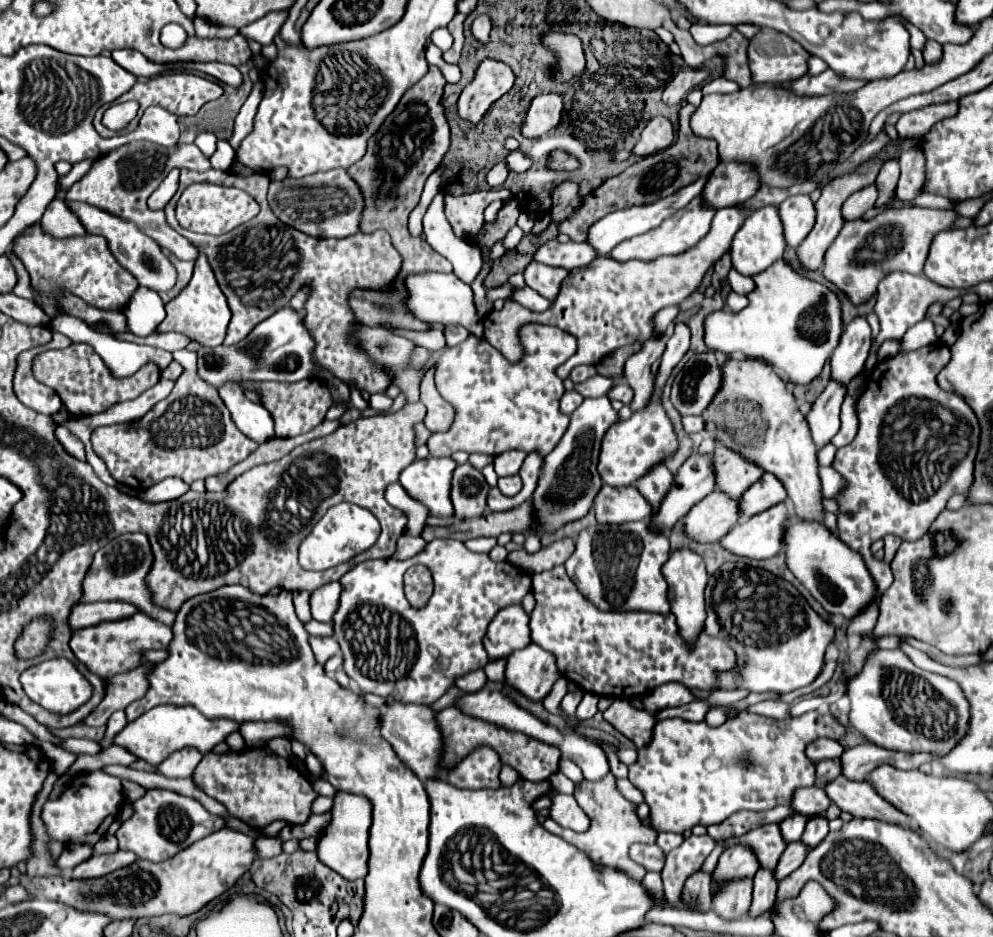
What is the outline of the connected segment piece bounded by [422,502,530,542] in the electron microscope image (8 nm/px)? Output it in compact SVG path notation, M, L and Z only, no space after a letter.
M524 502L512 510L504 512L488 512L486 516L472 518L472 520L460 520L454 526L444 528L432 528L426 526L422 532L422 538L426 542L434 538L454 538L454 540L472 540L480 536L500 536L504 532L526 532L530 528L530 502Z

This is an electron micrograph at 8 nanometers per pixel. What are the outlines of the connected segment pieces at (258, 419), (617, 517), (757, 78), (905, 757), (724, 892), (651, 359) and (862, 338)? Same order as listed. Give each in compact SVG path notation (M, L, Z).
M226 382L220 390L220 398L232 414L234 424L254 442L262 444L274 436L274 420L270 412L256 402L250 402L238 384Z
M608 484L602 486L594 502L596 520L600 524L622 524L650 518L650 504L642 500L636 488L610 488Z
M762 28L752 40L748 48L748 62L752 70L752 82L756 84L778 84L778 82L794 82L808 74L808 58L810 52L804 50L796 40L790 36L776 32L772 28Z
M862 742L856 748L850 748L842 754L842 774L846 774L852 780L864 780L870 776L870 772L882 764L890 764L894 768L912 770L912 766L920 766L922 762L932 762L938 756L922 756L916 754L904 754L904 752L890 752L884 750L872 742Z
M752 878L728 880L714 888L714 912L726 920L742 918L752 902Z
M656 334L650 338L638 352L634 352L626 364L624 364L624 378L628 386L634 388L634 400L632 410L642 410L644 404L650 402L650 392L654 390L654 374L650 372L650 366L662 356L666 348L666 338L662 334Z
M866 318L852 320L844 330L838 348L832 354L832 374L830 378L842 386L862 372L872 346L872 334Z

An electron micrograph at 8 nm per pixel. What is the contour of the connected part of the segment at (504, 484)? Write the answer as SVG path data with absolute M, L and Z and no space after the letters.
M520 476L498 478L498 488L504 496L516 496L522 490L522 480L520 480Z

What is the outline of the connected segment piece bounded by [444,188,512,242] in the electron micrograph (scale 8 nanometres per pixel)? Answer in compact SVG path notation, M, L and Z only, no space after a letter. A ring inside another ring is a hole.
M506 188L498 190L480 190L470 192L462 196L445 194L444 209L445 216L454 234L462 240L474 240L476 234L484 226L484 210L492 200L508 200L512 198L512 192Z

